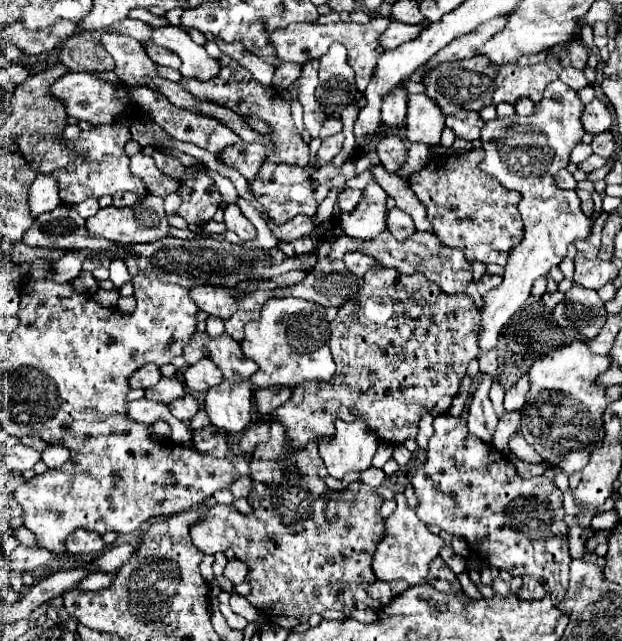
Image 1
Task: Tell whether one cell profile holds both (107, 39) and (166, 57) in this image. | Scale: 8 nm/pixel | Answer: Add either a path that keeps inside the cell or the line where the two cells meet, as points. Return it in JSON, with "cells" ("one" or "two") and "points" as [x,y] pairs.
{"cells":"two","points":[[143,43],[144,49],[146,49],[147,51],[148,57],[150,57],[150,59],[157,66]]}

